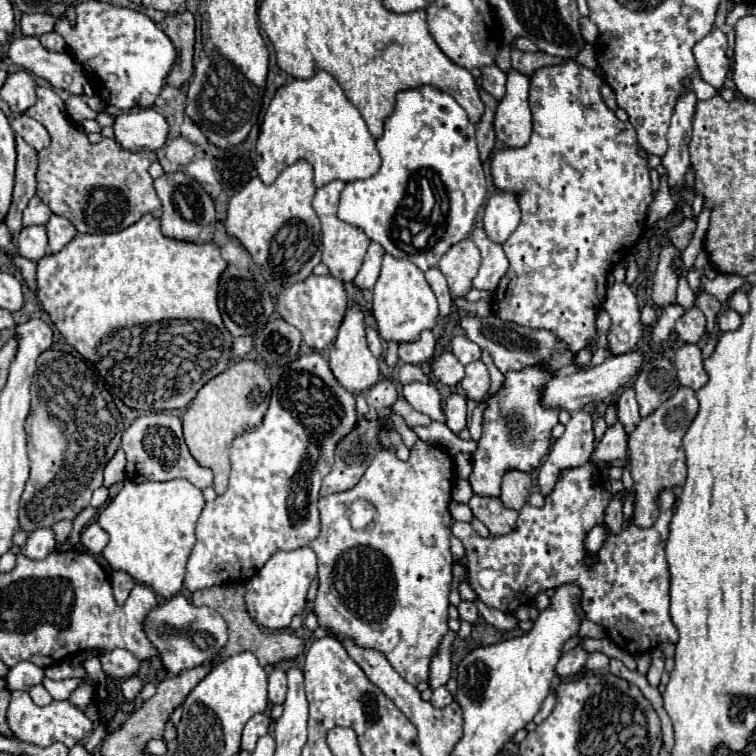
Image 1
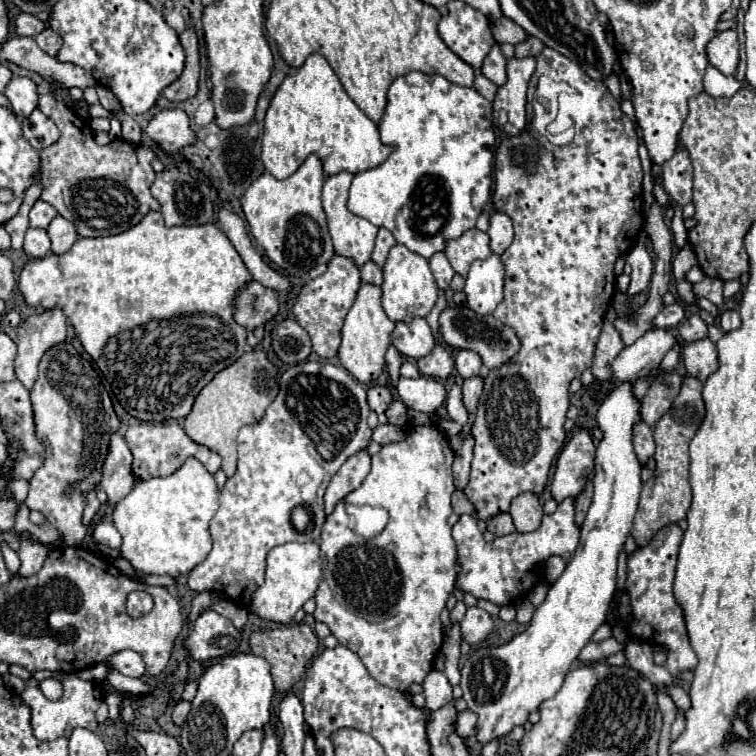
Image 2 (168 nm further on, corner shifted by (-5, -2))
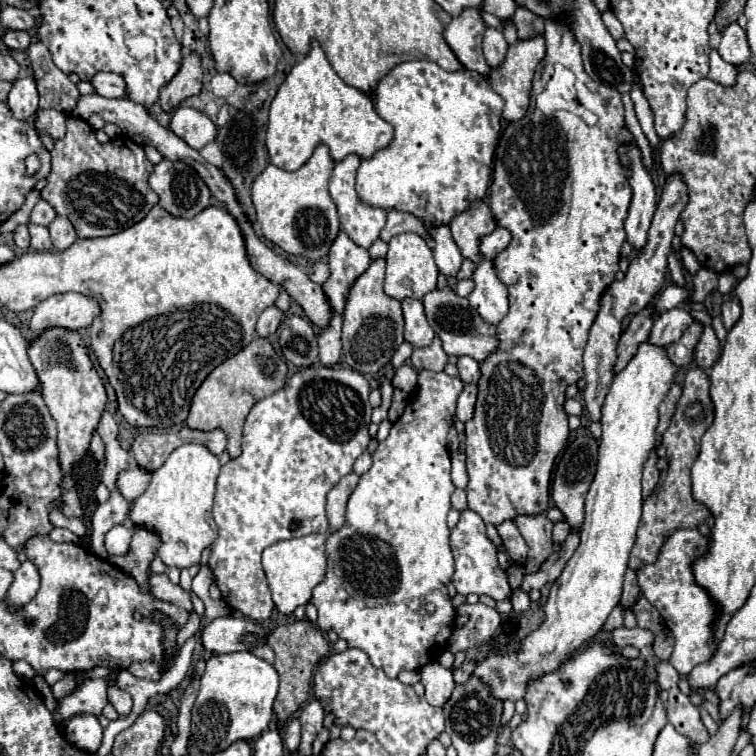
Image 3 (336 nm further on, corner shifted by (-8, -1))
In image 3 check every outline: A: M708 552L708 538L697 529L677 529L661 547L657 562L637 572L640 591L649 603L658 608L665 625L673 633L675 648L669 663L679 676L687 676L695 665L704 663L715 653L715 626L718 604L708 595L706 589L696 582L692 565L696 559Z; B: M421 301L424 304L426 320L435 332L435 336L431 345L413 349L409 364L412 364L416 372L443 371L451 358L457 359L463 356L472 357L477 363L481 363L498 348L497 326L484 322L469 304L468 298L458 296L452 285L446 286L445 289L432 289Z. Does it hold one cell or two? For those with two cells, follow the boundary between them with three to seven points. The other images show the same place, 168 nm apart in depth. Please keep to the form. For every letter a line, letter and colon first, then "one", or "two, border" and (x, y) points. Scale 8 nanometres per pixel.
A: one
B: two, border (435, 336), (440, 339), (441, 347), (451, 357)

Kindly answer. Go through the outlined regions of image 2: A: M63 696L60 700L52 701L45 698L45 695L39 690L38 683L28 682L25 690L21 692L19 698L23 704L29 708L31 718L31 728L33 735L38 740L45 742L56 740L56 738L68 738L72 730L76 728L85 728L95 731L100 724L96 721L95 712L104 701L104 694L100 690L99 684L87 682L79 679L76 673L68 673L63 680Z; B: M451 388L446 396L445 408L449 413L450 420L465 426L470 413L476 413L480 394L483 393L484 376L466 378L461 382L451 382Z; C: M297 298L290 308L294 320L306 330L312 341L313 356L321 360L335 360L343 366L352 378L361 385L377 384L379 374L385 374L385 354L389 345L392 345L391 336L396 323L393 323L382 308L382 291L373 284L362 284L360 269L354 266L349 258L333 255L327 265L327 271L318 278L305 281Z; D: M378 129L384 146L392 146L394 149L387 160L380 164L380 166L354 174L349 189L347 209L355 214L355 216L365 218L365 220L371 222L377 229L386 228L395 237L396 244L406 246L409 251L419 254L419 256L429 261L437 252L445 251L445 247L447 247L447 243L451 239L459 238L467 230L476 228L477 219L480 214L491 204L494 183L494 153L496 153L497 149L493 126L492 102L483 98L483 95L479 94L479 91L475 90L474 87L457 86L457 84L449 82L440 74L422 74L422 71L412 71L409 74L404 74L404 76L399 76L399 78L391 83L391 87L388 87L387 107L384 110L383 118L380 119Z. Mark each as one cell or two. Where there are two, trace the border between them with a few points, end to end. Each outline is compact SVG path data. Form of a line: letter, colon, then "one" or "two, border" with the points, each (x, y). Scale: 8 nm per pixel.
A: one
B: two, border (460, 383), (462, 402), (469, 413)
C: two, border (362, 284), (358, 288), (354, 301), (344, 316), (336, 358)
D: one

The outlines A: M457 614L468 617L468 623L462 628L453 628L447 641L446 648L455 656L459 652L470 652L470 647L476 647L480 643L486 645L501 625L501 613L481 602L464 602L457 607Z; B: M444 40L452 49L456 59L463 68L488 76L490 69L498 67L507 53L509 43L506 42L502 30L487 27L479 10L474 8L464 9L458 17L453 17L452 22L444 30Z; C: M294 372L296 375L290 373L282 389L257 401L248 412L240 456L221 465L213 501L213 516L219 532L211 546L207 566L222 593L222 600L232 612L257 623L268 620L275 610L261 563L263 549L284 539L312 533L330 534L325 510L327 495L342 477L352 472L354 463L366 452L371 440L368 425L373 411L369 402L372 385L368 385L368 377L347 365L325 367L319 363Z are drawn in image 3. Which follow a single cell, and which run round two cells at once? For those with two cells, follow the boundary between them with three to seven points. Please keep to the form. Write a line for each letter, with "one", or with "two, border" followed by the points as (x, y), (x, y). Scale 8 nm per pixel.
A: one
B: two, border (487, 27), (483, 31), (481, 50), (485, 61), (491, 68)
C: one

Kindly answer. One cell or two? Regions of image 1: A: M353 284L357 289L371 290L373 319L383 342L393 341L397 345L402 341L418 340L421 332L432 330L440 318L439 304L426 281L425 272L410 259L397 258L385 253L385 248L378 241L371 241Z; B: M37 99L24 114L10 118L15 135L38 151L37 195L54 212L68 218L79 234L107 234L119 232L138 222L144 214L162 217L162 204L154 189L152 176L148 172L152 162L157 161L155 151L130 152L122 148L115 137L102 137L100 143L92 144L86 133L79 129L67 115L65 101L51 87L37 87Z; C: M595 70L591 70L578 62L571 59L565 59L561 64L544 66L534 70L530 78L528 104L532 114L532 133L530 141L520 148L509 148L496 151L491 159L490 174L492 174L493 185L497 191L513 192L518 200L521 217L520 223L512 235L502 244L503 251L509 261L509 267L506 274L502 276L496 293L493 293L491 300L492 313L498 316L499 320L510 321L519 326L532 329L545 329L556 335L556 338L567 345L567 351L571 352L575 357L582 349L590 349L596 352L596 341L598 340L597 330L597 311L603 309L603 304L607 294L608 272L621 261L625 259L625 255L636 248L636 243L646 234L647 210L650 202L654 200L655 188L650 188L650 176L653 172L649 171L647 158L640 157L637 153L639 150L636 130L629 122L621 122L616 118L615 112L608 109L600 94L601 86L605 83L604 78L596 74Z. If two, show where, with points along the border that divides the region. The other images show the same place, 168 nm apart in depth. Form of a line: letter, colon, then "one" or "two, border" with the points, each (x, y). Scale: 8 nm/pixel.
A: two, border (385, 253), (382, 256), (380, 271), (371, 290)
B: two, border (25, 113), (37, 119), (49, 134), (50, 143), (38, 151)
C: one

